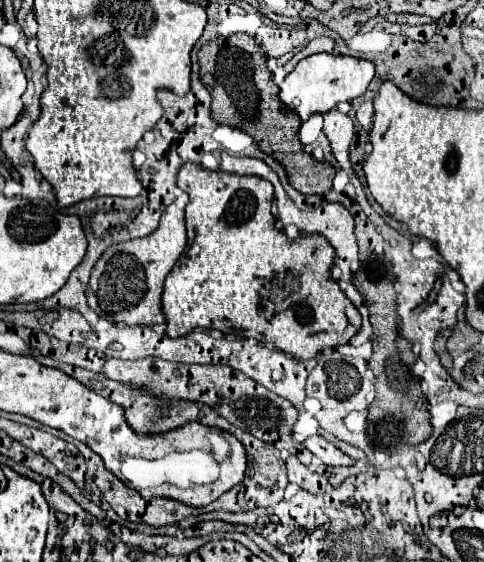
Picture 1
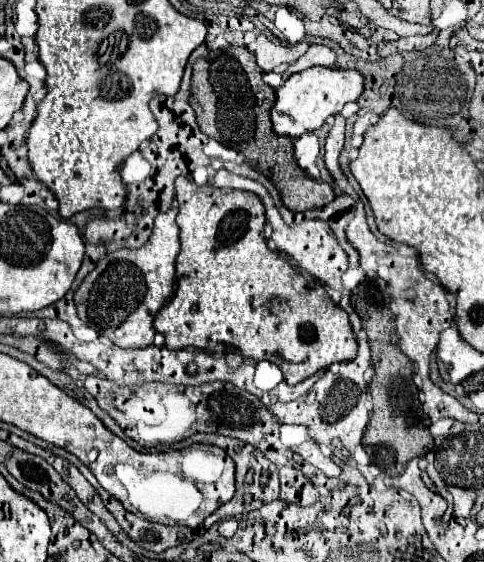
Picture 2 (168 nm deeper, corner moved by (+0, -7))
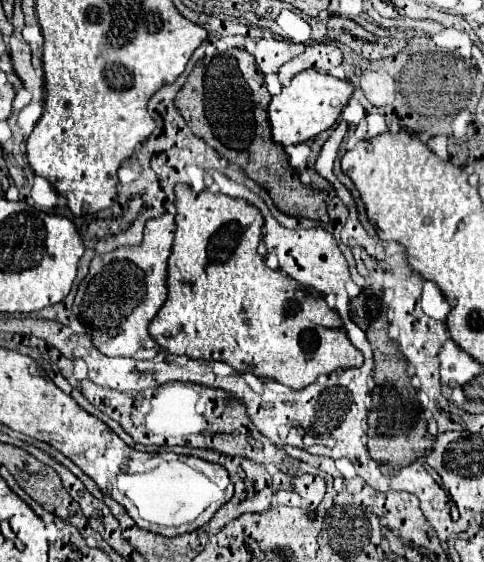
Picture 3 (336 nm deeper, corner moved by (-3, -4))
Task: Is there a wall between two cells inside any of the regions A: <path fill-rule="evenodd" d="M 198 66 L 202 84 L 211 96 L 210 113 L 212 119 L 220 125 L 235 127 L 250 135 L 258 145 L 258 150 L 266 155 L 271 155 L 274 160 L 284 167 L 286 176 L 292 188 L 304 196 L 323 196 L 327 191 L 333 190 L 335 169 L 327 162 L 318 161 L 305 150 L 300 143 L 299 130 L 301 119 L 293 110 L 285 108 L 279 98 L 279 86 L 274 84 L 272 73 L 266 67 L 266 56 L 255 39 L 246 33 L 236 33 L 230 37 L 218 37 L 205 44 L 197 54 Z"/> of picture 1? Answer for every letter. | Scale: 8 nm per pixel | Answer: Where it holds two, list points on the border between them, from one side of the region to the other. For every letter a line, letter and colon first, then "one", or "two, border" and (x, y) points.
A: one

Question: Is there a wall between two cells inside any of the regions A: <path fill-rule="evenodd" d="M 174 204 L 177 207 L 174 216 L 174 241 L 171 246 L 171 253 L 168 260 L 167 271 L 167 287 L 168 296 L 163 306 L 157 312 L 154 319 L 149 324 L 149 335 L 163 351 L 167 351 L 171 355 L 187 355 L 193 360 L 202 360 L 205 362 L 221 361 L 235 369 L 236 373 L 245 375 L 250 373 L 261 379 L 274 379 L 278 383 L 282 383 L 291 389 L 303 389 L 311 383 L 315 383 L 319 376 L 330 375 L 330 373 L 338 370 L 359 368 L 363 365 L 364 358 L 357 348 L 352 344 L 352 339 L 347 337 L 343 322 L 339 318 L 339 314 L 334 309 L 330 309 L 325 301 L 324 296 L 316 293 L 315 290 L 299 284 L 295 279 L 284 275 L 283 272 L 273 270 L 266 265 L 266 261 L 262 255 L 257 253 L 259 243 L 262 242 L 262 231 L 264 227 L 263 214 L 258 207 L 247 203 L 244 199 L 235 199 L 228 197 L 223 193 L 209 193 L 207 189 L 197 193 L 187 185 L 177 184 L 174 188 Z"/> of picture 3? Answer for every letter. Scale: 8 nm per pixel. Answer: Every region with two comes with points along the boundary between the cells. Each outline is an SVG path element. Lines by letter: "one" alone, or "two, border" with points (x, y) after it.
A: one

